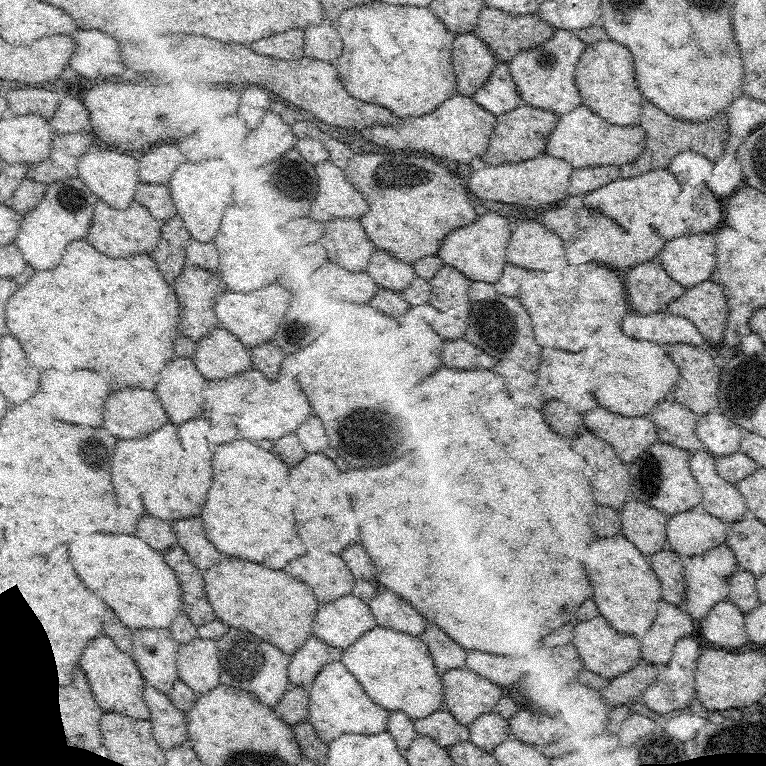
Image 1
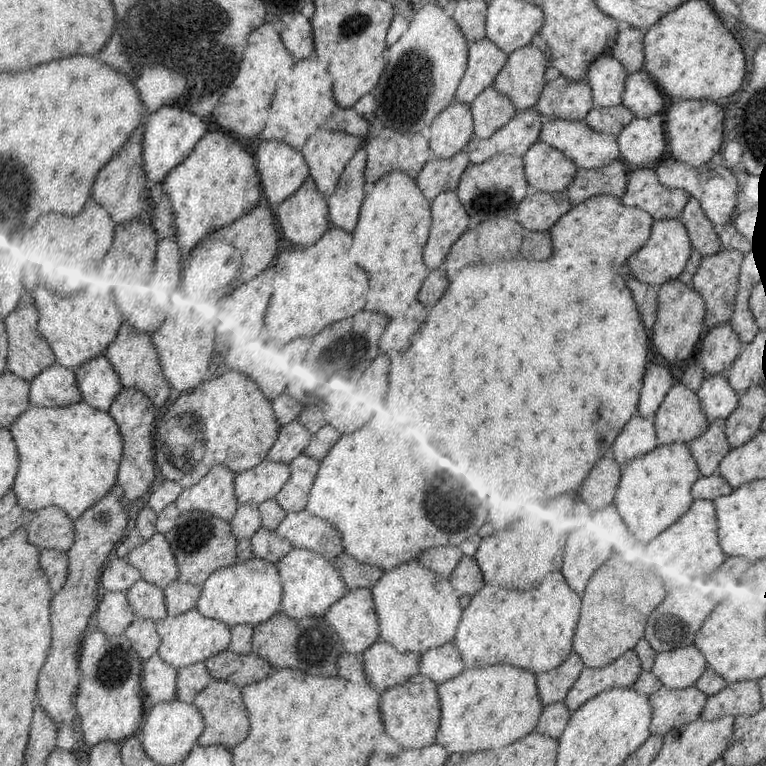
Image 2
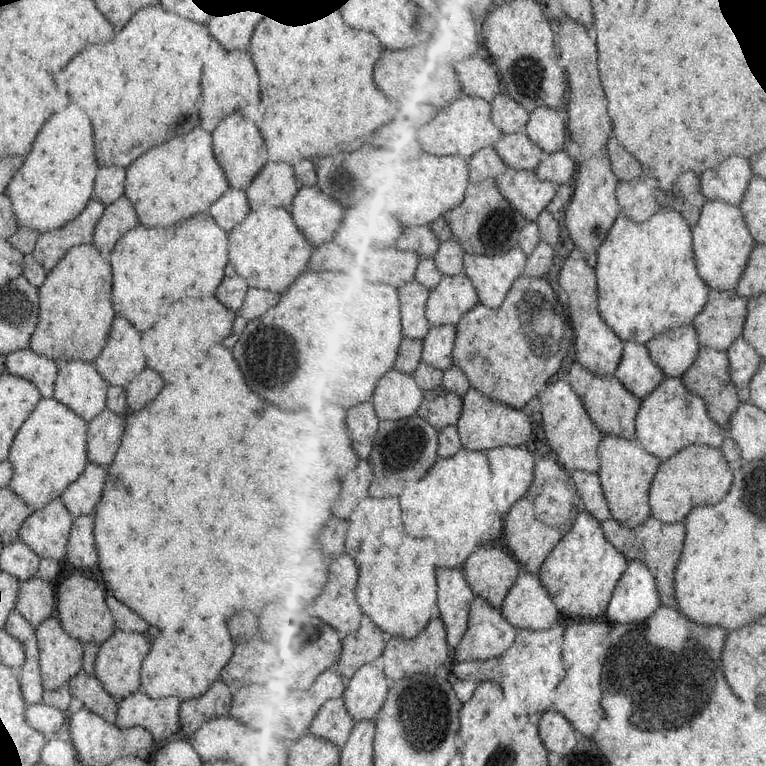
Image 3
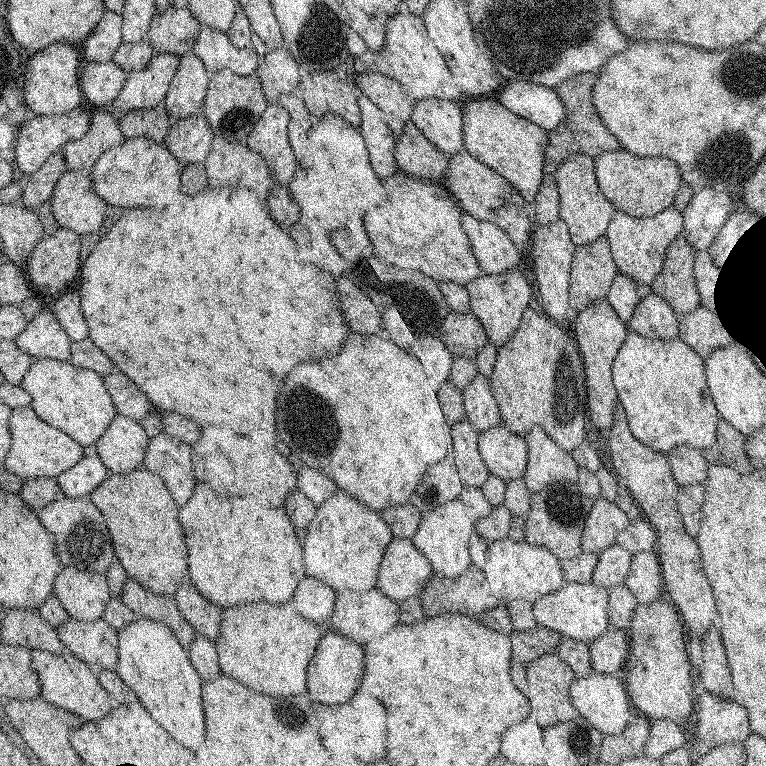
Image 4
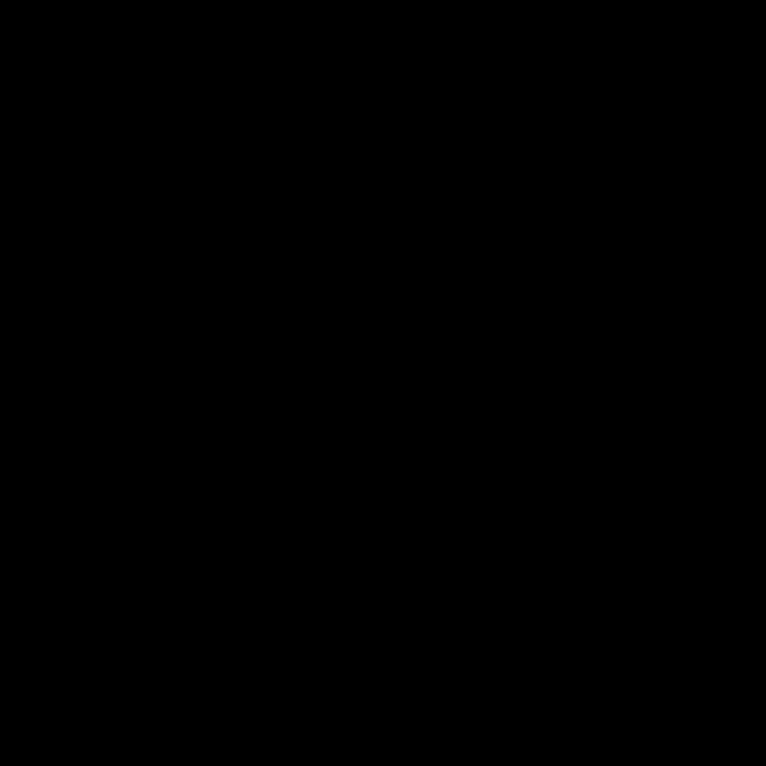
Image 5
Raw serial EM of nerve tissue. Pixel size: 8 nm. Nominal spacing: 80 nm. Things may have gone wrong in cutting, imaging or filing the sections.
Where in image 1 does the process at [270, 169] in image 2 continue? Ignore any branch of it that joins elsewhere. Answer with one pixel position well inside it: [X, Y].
[690, 259]

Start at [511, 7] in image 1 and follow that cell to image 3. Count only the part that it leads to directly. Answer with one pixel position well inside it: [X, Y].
[741, 360]

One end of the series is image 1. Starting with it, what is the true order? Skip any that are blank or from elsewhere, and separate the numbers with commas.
1, 4, 3, 2

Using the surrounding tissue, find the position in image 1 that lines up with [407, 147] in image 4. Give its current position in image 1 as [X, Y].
[659, 295]

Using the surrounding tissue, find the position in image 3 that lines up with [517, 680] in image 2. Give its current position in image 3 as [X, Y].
[157, 217]

